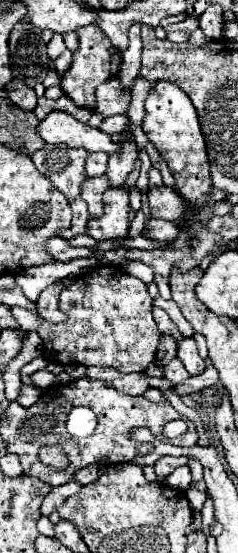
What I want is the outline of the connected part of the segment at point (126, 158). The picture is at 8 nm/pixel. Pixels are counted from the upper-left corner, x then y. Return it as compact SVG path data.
M121 141L123 153L121 155L111 155L109 165L107 165L107 179L111 187L123 187L127 175L133 171L133 163L137 159L137 145L135 141Z

